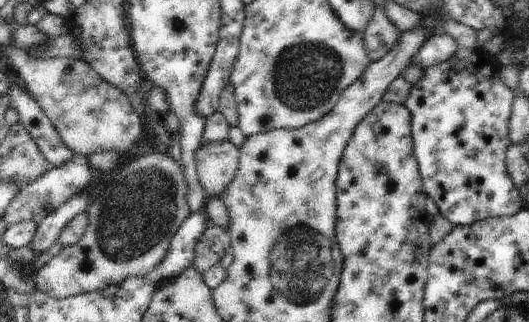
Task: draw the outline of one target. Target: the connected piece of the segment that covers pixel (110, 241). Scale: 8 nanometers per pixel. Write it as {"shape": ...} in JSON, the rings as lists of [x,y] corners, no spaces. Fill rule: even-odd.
{"shape":[[[151,153],[140,156],[120,171],[114,181],[104,187],[100,197],[88,205],[89,224],[80,241],[66,246],[34,271],[35,286],[42,293],[56,299],[66,299],[94,290],[116,285],[128,276],[146,276],[166,257],[172,238],[191,214],[187,202],[187,181],[184,165],[168,153]]]}

